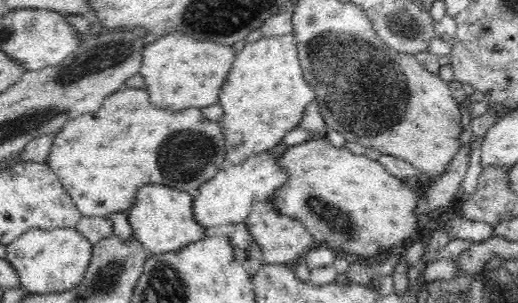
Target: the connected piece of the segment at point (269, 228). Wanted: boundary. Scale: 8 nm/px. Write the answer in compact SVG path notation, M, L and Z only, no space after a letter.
M269 199L265 202L254 203L244 224L249 228L251 237L255 238L257 245L261 246L262 258L267 265L288 264L294 266L296 260L305 251L311 250L317 244L301 220L293 218L293 216L279 214Z

